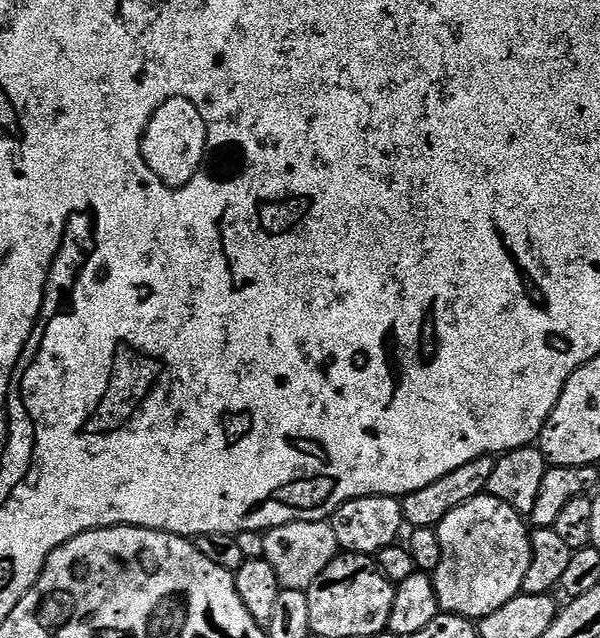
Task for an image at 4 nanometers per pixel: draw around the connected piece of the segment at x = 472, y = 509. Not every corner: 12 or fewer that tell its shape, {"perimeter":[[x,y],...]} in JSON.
{"perimeter":[[483,495],[436,528],[441,612],[480,619],[522,592],[523,514]]}

